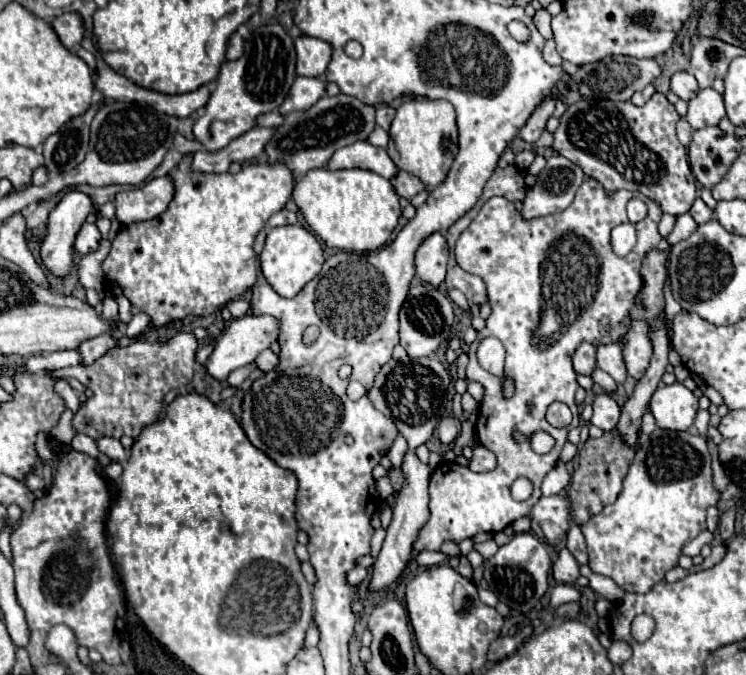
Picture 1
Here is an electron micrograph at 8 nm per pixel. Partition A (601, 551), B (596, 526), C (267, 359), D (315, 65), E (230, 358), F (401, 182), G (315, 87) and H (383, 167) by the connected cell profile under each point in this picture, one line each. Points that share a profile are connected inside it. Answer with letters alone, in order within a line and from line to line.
A B
C
D
E
F
G
H

